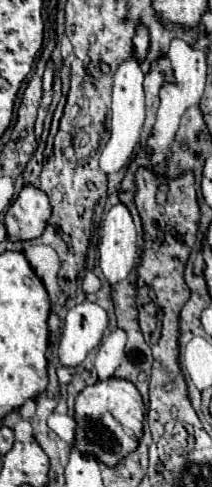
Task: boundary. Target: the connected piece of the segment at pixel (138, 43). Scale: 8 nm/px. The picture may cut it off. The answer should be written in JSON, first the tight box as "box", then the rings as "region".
{"box":[133,25,149,63],"region":[[[139,25],[139,31],[137,31],[135,39],[133,39],[133,55],[135,55],[135,59],[139,63],[145,61],[147,49],[149,49],[149,35],[147,35],[147,29],[143,25]]]}

